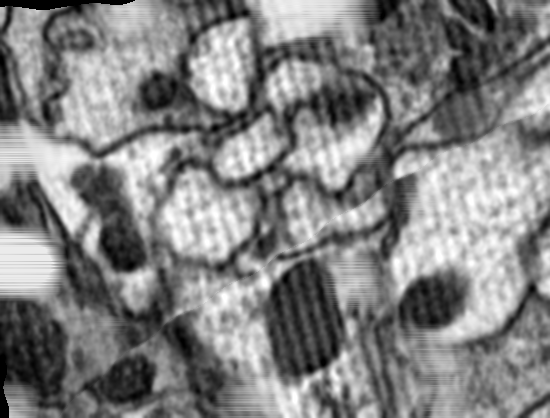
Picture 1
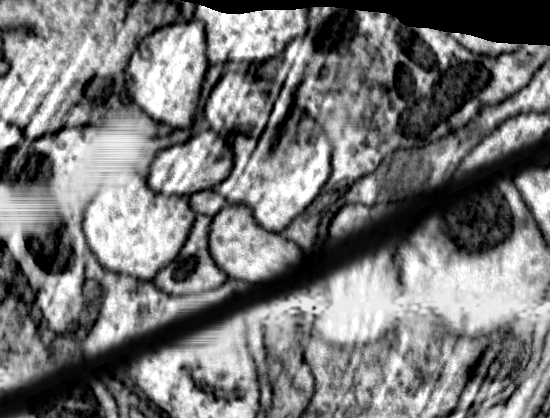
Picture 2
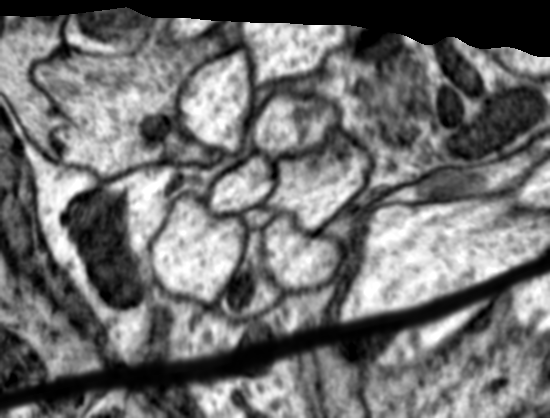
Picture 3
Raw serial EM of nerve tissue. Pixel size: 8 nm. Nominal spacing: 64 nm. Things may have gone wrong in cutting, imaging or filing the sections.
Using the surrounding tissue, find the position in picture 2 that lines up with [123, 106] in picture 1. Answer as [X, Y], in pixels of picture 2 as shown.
[58, 97]

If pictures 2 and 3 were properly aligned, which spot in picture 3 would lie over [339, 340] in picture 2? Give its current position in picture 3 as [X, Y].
[392, 371]

